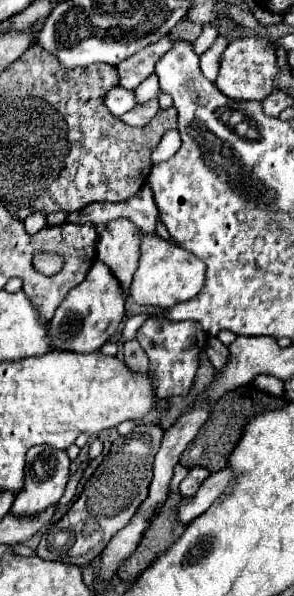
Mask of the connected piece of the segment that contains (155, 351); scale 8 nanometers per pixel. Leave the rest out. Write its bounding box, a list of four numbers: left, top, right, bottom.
[137,316,205,398]

